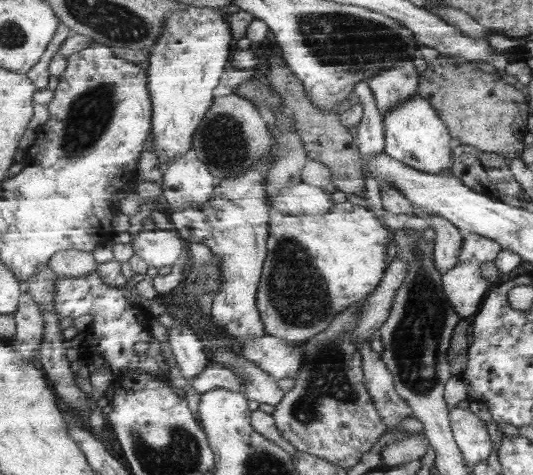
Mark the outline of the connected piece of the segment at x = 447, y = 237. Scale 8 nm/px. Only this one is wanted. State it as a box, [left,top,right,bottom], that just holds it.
[428,215,465,273]

